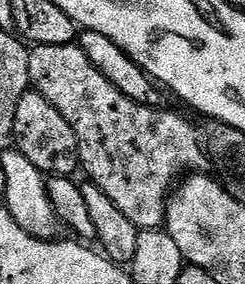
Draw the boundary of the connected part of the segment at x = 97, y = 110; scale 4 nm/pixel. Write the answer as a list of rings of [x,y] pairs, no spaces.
[[[79,44],[31,46],[28,80],[31,88],[41,93],[46,103],[58,107],[58,115],[74,127],[80,144],[80,169],[88,176],[85,178],[99,187],[110,203],[139,230],[159,230],[178,178],[189,171],[203,170],[203,165],[209,164],[195,124],[192,126],[180,113],[140,105],[122,95],[122,91],[86,59]]]

